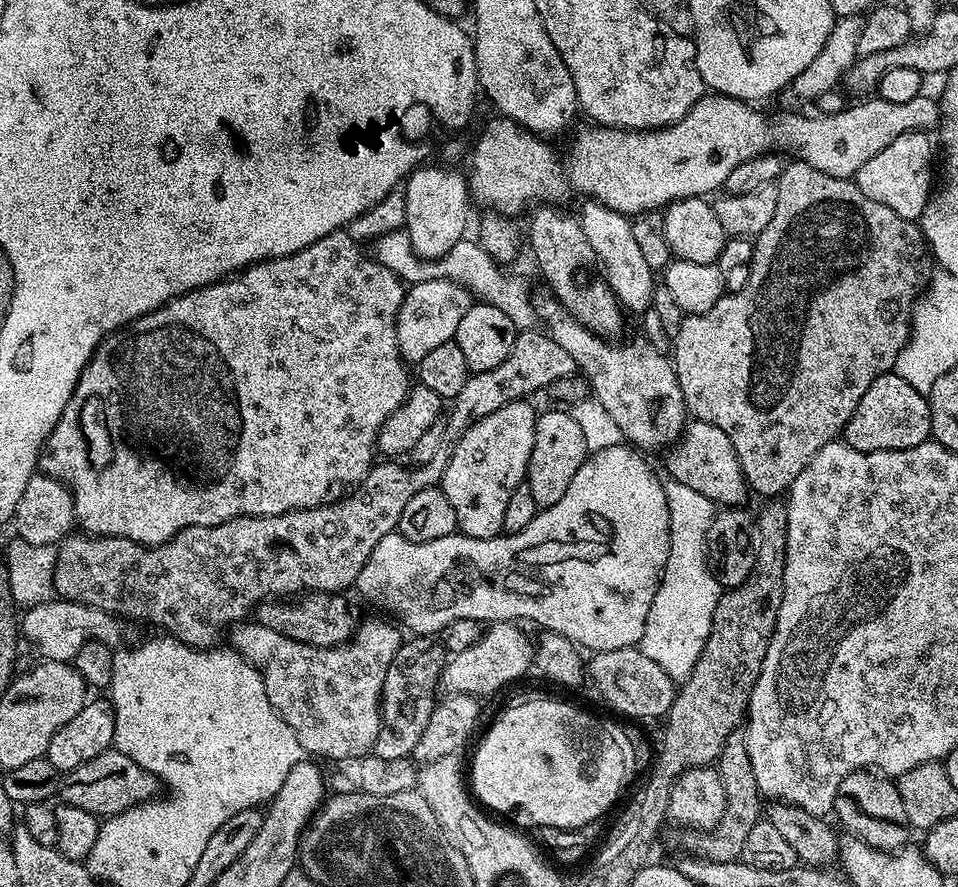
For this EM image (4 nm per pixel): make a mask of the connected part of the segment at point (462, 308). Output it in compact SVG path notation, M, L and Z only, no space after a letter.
M429 278L407 289L406 303L400 308L396 319L396 337L400 355L405 361L418 362L426 358L430 350L455 337L458 322L462 322L462 314L466 314L466 310L473 304L474 296L463 283L452 280Z

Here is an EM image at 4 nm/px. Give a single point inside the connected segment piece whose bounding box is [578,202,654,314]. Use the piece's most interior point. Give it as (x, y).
(610, 233)

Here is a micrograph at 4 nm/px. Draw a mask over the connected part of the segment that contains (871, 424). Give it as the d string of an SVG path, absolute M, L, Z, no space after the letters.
M893 370L870 382L870 390L862 394L858 410L854 410L854 414L850 414L850 422L846 422L842 439L854 450L877 452L906 450L919 444L926 444L929 443L931 434L932 411L928 405L927 395L914 390L914 386L906 382L906 378L902 378Z

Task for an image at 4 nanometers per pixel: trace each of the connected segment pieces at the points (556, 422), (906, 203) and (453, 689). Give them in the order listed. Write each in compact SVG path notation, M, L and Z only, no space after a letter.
M541 411L536 417L534 450L530 454L526 483L534 494L537 509L554 506L554 502L558 502L562 494L566 494L574 474L578 474L582 462L590 455L586 446L586 437L578 427L578 422L574 422L571 411L556 411L560 412Z
M927 131L910 132L895 138L890 146L875 154L855 174L856 185L866 198L874 198L874 202L882 202L882 206L890 206L894 214L913 222L919 221L922 210L928 205L928 197L934 191L934 180L932 184L932 140Z
M498 620L487 625L478 642L470 650L455 653L444 665L442 688L448 694L466 694L485 698L491 692L512 684L527 668L534 664L534 640L523 632L519 623L510 620Z

